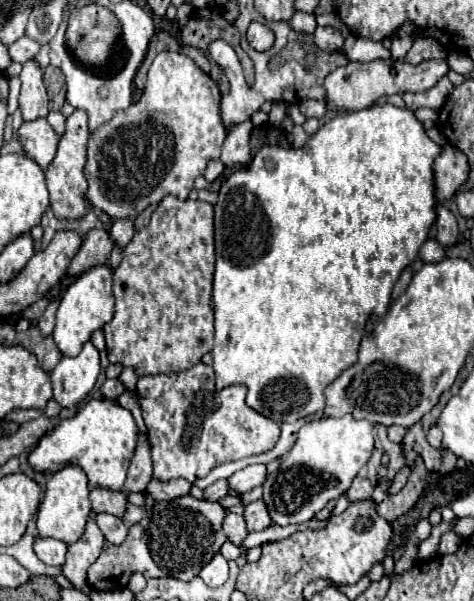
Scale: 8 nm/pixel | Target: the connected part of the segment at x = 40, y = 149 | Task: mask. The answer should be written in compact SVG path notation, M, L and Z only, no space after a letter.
M40 118L36 122L24 122L18 130L18 136L26 154L34 158L42 170L48 170L60 142L58 132L48 124L48 120Z

